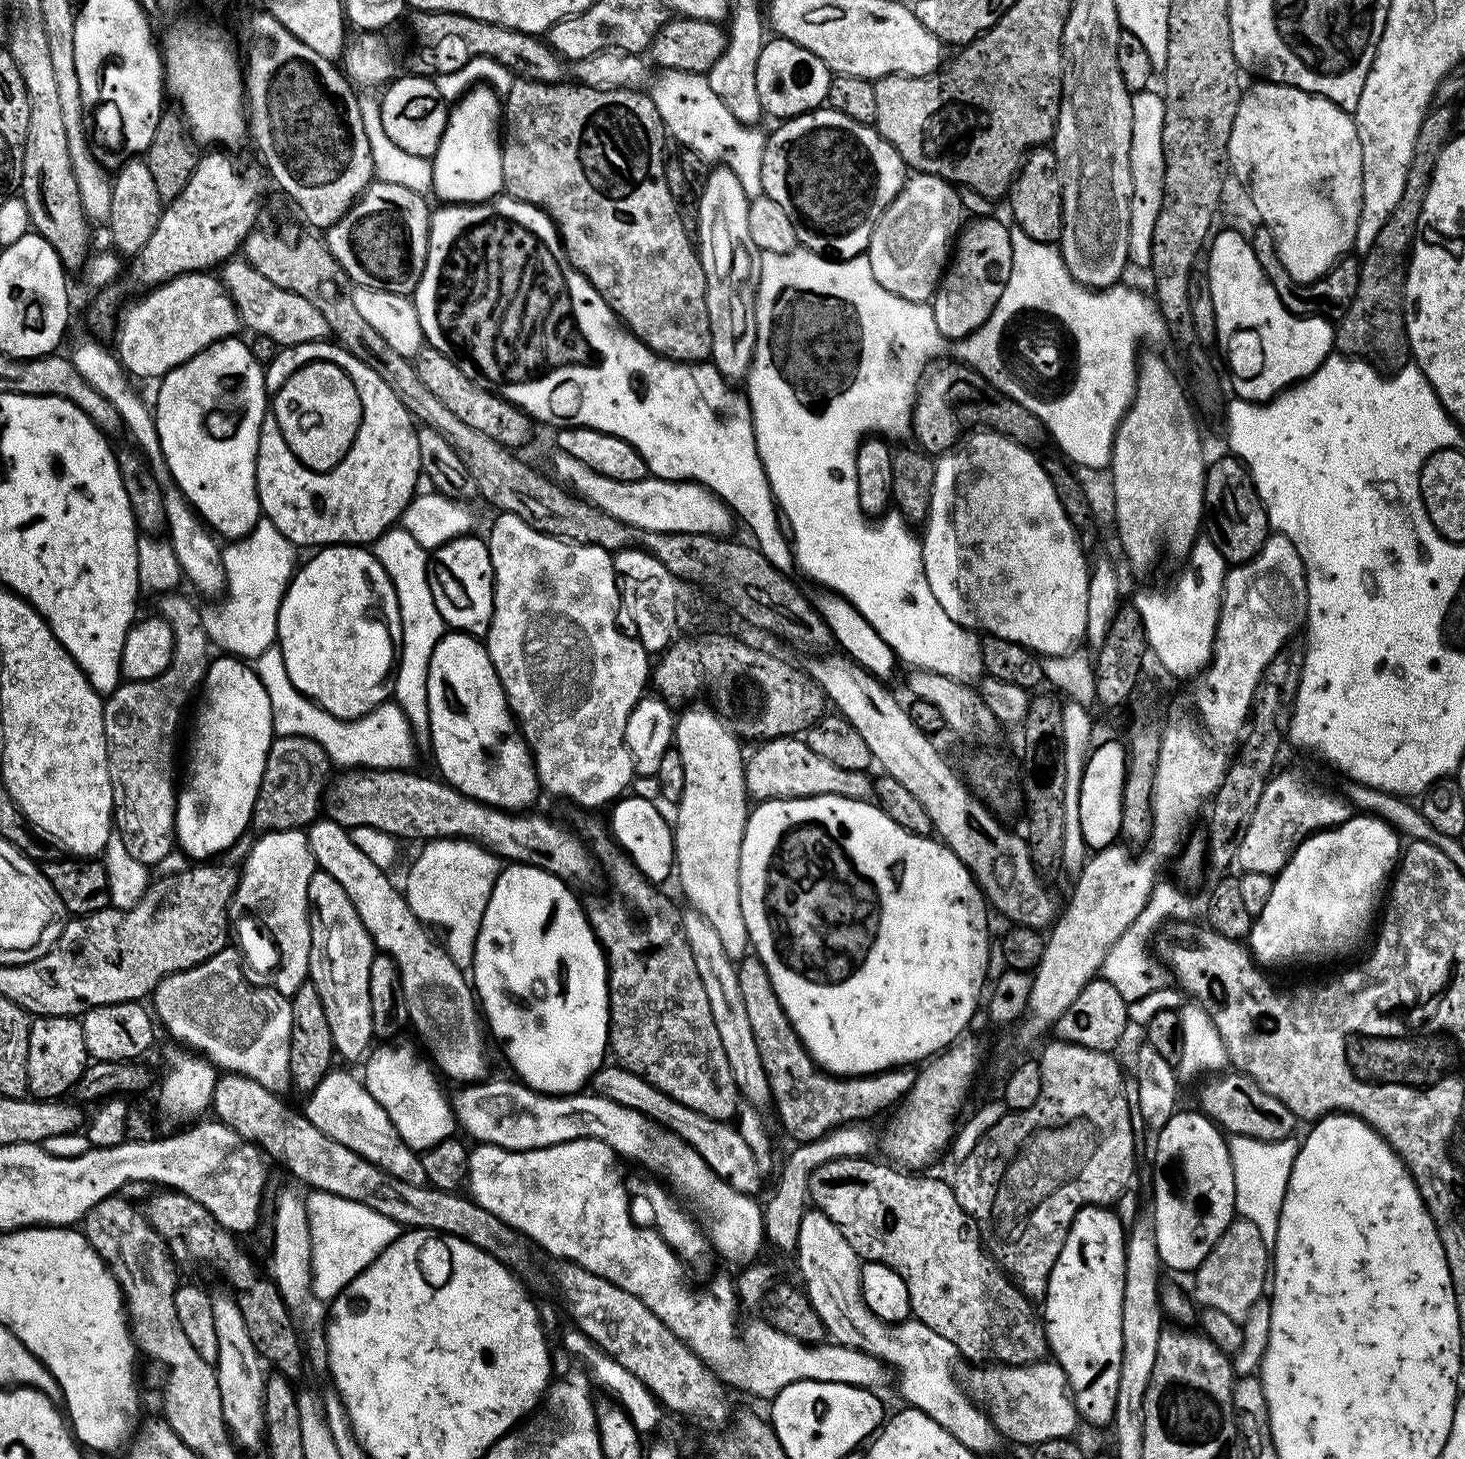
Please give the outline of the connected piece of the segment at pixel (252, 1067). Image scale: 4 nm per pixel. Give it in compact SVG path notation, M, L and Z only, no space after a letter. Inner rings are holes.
M229 946L223 948L218 954L214 954L208 960L203 960L201 964L196 964L193 968L187 968L181 972L169 972L163 980L156 986L156 991L152 993L151 1003L156 1003L154 1007L155 1015L158 1017L159 1023L168 1027L168 1032L173 1041L179 1042L181 1045L187 1046L189 1049L195 1050L197 1053L203 1054L211 1060L217 1069L223 1070L225 1073L238 1072L241 1076L248 1076L254 1082L258 1082L262 1086L266 1086L277 1094L284 1094L287 1088L290 1088L292 1075L290 1074L290 1042L292 1041L292 1001L289 997L280 995L272 986L267 988L255 988L250 981L244 977L245 969L242 967L241 957L238 955L235 947Z

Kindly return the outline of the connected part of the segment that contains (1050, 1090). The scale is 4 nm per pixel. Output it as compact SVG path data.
M1052 1038L1038 1053L1042 1074L1038 1102L1021 1112L1009 1111L994 1125L994 1130L986 1130L990 1144L1006 1154L1020 1140L1026 1124L1036 1124L1036 1120L1038 1124L1060 1122L1070 1116L1070 1110L1078 1110L1080 1114L1090 1110L1094 1116L1098 1116L1098 1120L1102 1120L1102 1124L1129 1124L1134 1119L1134 1108L1131 1103L1128 1105L1128 1096L1124 1093L1124 1072L1114 1057L1112 1052Z

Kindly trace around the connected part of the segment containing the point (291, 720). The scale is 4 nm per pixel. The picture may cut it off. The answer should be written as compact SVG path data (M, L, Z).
M279 646L267 648L260 656L255 657L254 667L262 686L266 686L266 695L272 707L272 731L276 736L305 736L326 750L328 759L340 770L408 770L413 767L418 756L415 738L406 714L395 702L379 704L373 712L367 712L359 720L339 720L325 708L320 707L310 696L305 696L300 689L290 682L290 674L286 674L286 662L282 658Z

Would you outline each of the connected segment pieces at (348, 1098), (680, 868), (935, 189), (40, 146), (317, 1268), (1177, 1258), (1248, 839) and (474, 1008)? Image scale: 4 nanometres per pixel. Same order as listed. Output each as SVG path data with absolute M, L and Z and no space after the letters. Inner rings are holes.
M339 1070L330 1071L320 1079L307 1100L308 1105L302 1108L303 1115L314 1122L314 1126L318 1126L322 1134L342 1142L342 1146L350 1146L350 1150L354 1150L362 1158L402 1178L402 1182L425 1183L423 1159L404 1144L394 1122L390 1122L386 1110L382 1110L382 1106L378 1106L378 1102L364 1089L364 1081L359 1075L351 1076L350 1073Z
M688 708L684 713L679 713L676 721L674 746L678 754L682 754L682 766L686 769L686 790L682 790L680 803L674 808L674 872L677 877L680 875L680 888L688 895L688 900L692 903L689 905L701 912L710 926L714 926L719 940L722 941L722 950L726 950L726 954L734 962L739 962L750 952L740 897L740 855L750 811L750 797L744 781L746 756L745 753L740 753L741 741L726 723L725 717L719 711L716 712L711 712L708 708Z
M916 172L904 181L904 189L890 202L890 206L878 218L874 226L874 234L868 239L866 258L870 262L870 270L874 270L874 279L880 286L898 294L907 300L931 301L940 287L940 277L944 274L954 248L954 241L962 231L966 213L960 201L959 191L947 180L929 172Z
M37 30L32 40L28 36L14 36L7 41L6 47L22 74L30 106L18 196L29 212L29 222L34 232L56 248L65 269L83 269L90 255L90 249L86 246L90 226L84 215L79 188L71 168L48 36L43 30Z
M309 1191L305 1197L305 1204L310 1222L312 1295L317 1301L330 1302L362 1269L374 1262L374 1258L383 1248L392 1244L398 1235L398 1225L390 1218L378 1214L378 1210L370 1210L370 1206L361 1206L358 1202L335 1196L330 1192Z
M1183 1110L1175 1111L1170 1120L1159 1129L1158 1134L1160 1134L1160 1137L1156 1140L1156 1169L1152 1172L1152 1188L1156 1191L1156 1209L1151 1209L1150 1215L1156 1226L1156 1241L1158 1242L1160 1258L1167 1267L1169 1264L1172 1268L1195 1270L1195 1268L1204 1261L1206 1254L1215 1246L1218 1242L1218 1238L1225 1232L1237 1215L1235 1204L1235 1172L1234 1166L1232 1165L1229 1141L1226 1139L1225 1133L1218 1127L1216 1121L1209 1119L1208 1116L1200 1110L1195 1110L1195 1112L1183 1112Z
M1280 772L1271 775L1262 790L1245 837L1237 848L1235 863L1248 872L1275 874L1283 868L1292 849L1305 836L1321 826L1331 826L1347 817L1350 809L1340 796L1328 796L1328 792L1316 780L1304 772Z
M317 818L307 825L306 831L308 845L316 860L317 869L330 874L330 878L334 878L334 882L338 882L338 886L346 890L350 902L354 902L354 910L358 910L362 918L362 926L366 926L366 930L372 935L373 945L379 951L387 952L394 958L402 978L411 1027L413 1029L416 1027L417 1034L424 1039L429 1052L427 1055L435 1067L445 1077L448 1075L452 1080L460 1080L456 1082L483 1081L489 1075L488 1052L484 1049L485 1033L482 1031L482 1016L478 1011L478 1001L469 977L448 957L447 951L437 941L437 945L432 941L432 936L428 933L431 931L412 913L410 906L404 900L403 891L397 885L396 888L392 885L392 880L388 877L389 873L383 868L374 866L374 862L370 862L370 858L366 858L366 854L362 854L362 850L354 846L349 829L335 824L333 820Z

